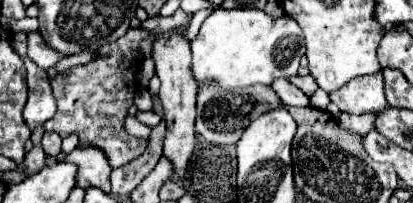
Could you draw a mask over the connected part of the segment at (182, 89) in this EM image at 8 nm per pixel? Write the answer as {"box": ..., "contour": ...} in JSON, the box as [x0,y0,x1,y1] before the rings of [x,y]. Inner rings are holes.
{"box":[153,30,197,178],"contour":[[[169,30],[165,34],[155,34],[157,42],[153,46],[153,60],[155,60],[155,70],[161,80],[161,90],[159,98],[163,104],[163,118],[167,122],[167,132],[165,132],[165,148],[163,156],[173,164],[173,176],[183,178],[187,162],[193,154],[195,146],[195,96],[197,96],[197,82],[191,72],[191,50],[189,42],[177,34],[175,30]]]}

